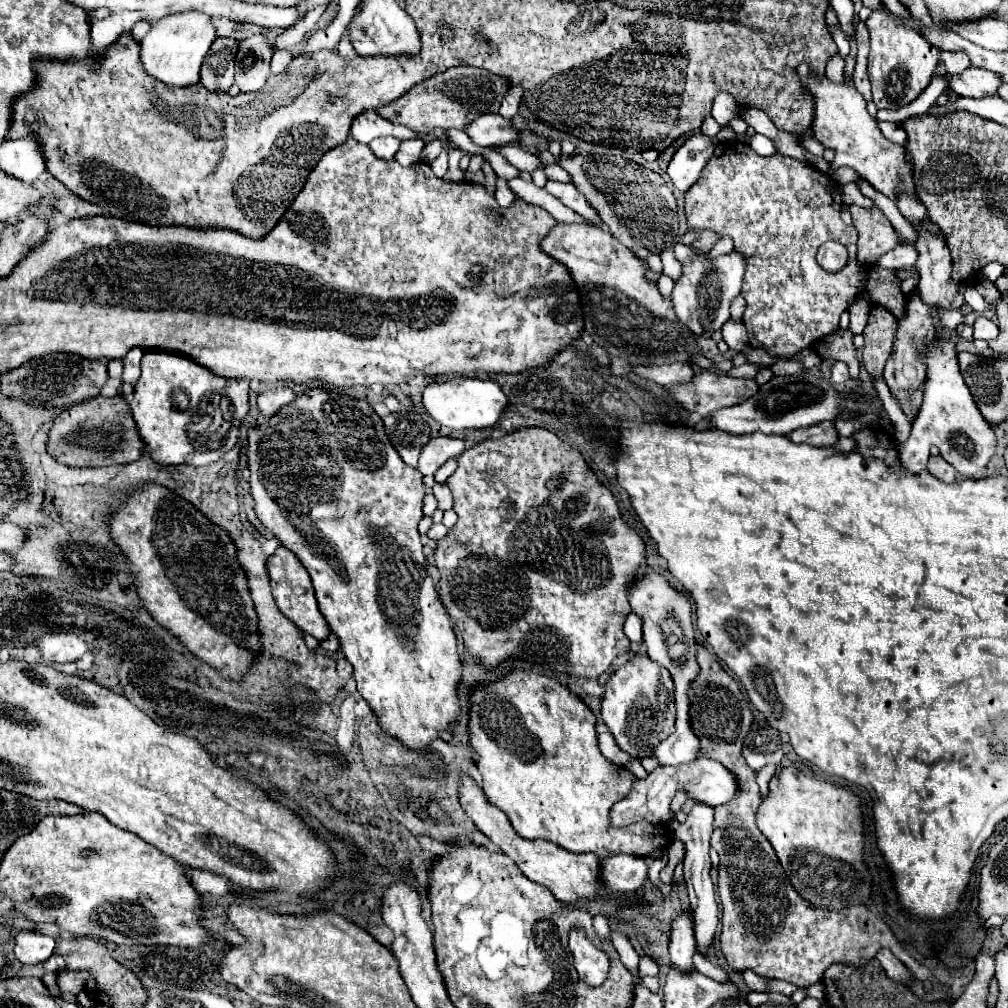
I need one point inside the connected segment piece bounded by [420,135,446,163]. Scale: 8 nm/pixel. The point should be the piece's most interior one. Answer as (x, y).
(432, 150)

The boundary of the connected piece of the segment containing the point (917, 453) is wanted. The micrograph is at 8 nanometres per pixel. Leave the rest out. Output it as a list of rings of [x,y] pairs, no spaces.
[[[936,337],[930,345],[930,351],[922,357],[922,361],[928,365],[928,375],[926,375],[926,385],[924,385],[924,403],[922,411],[918,411],[914,423],[912,423],[912,433],[906,441],[906,445],[900,445],[900,463],[910,471],[910,473],[920,473],[924,471],[926,465],[926,451],[930,445],[938,445],[942,457],[962,475],[976,475],[986,467],[990,457],[996,451],[996,433],[994,427],[982,417],[980,409],[976,407],[976,401],[964,383],[958,361],[956,361],[956,343],[950,339]]]

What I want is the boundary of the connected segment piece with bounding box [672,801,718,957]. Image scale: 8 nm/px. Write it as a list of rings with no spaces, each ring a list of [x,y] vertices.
[[[696,801],[692,805],[692,811],[688,813],[688,819],[684,823],[672,823],[672,833],[676,839],[686,843],[686,857],[684,857],[684,879],[688,885],[688,897],[692,903],[692,921],[694,921],[694,935],[696,935],[696,951],[706,957],[708,949],[712,947],[714,941],[714,933],[718,927],[718,903],[716,903],[716,895],[714,895],[714,885],[710,879],[710,833],[712,833],[712,823],[714,823],[714,807],[704,805],[700,801]]]

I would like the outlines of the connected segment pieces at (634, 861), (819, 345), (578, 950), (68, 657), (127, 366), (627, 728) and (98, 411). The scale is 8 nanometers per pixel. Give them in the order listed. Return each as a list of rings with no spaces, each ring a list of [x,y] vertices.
[[[616,855],[602,859],[602,881],[616,891],[638,891],[648,881],[648,865],[642,857]]]
[[[838,331],[834,335],[816,339],[812,343],[812,349],[822,357],[822,359],[840,359],[850,365],[850,377],[858,381],[860,377],[860,359],[858,351],[854,347],[854,335],[852,331]]]
[[[576,927],[570,933],[570,949],[574,955],[574,967],[580,979],[584,979],[588,985],[602,985],[606,981],[608,967],[610,967],[606,953],[596,949],[588,941],[586,933]]]
[[[68,631],[68,633],[50,633],[38,639],[36,647],[42,651],[48,663],[68,663],[78,661],[84,653],[90,651],[88,643],[82,635]]]
[[[132,349],[126,357],[124,357],[124,383],[136,385],[138,377],[140,377],[140,359],[142,359],[144,351],[142,349]]]
[[[636,657],[616,669],[606,683],[602,697],[602,719],[622,751],[654,751],[654,747],[672,735],[676,707],[668,669],[648,657]]]
[[[98,395],[84,405],[74,405],[62,411],[54,419],[48,431],[46,449],[56,461],[68,467],[108,467],[136,461],[144,451],[144,443],[140,441],[140,437],[136,437],[136,425],[124,399],[120,395]]]

